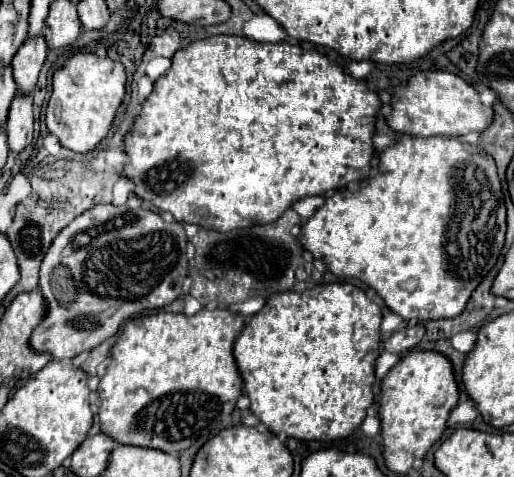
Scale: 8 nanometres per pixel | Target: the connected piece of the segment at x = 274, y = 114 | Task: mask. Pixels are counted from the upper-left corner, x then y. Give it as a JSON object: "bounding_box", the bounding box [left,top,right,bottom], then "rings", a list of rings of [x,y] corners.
{"bounding_box":[121,35,381,231],"rings":[[[215,35],[201,41],[193,41],[187,47],[179,49],[173,55],[171,69],[155,81],[155,89],[149,99],[143,103],[143,111],[133,125],[133,133],[125,137],[125,153],[129,155],[127,167],[121,171],[125,177],[135,181],[135,193],[151,201],[159,211],[171,213],[177,221],[197,223],[205,229],[215,231],[233,231],[233,229],[247,229],[255,223],[273,223],[279,219],[295,201],[309,197],[309,195],[325,195],[329,189],[347,187],[349,183],[363,181],[371,173],[371,159],[375,157],[373,135],[375,135],[375,121],[381,111],[379,93],[369,89],[363,79],[351,77],[343,63],[331,61],[325,53],[317,49],[303,51],[299,43],[259,43],[239,35]]]}

